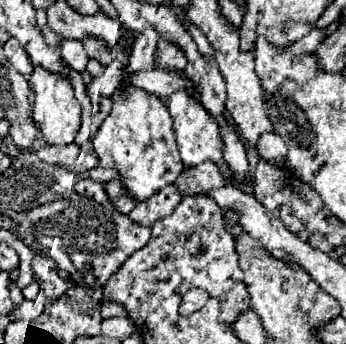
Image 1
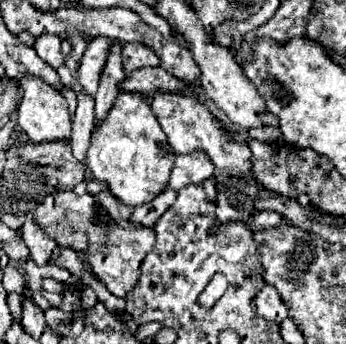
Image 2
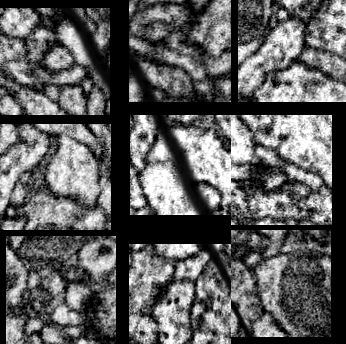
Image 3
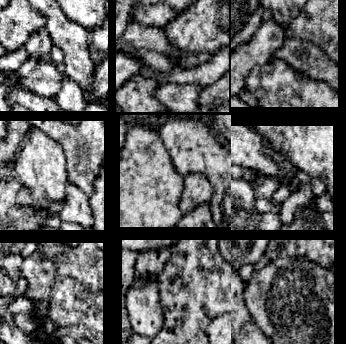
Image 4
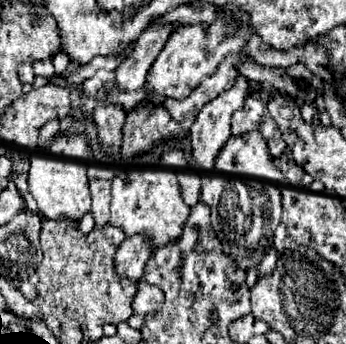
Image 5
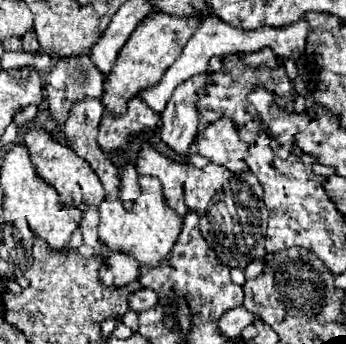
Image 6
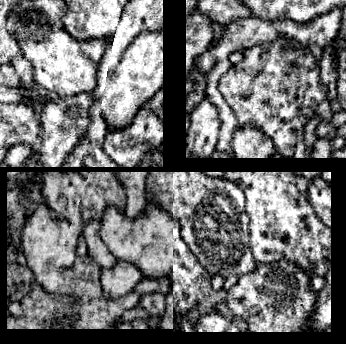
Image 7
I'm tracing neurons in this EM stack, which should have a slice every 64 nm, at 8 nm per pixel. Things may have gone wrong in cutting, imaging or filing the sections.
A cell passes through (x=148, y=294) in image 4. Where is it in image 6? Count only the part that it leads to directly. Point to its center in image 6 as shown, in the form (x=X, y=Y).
(x=144, y=299)

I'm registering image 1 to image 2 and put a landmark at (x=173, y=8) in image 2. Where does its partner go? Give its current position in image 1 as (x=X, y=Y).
(x=212, y=22)

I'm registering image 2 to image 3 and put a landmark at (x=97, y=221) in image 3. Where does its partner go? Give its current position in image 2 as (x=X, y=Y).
(x=68, y=174)

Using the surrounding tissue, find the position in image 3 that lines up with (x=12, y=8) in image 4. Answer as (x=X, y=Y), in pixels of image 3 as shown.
(x=30, y=37)

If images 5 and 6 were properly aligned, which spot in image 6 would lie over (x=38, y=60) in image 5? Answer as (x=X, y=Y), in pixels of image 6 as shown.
(x=10, y=39)

